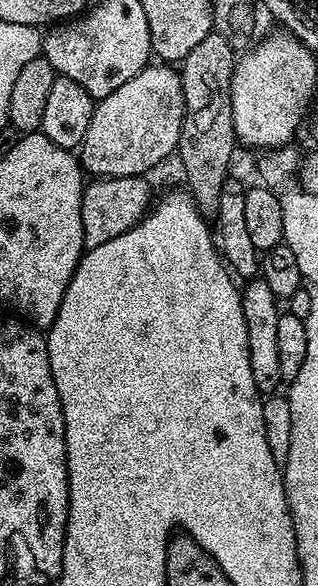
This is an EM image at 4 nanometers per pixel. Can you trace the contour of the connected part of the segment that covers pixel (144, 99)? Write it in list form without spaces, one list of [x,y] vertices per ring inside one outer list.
[[[150,63],[145,69],[142,69],[136,75],[132,75],[132,79],[128,79],[128,83],[123,83],[121,87],[116,87],[116,91],[112,91],[112,95],[101,98],[95,104],[94,114],[92,115],[92,123],[88,123],[88,131],[84,135],[80,146],[80,164],[91,178],[101,179],[104,177],[141,177],[149,174],[149,169],[154,169],[166,156],[173,154],[178,148],[178,140],[180,139],[180,127],[182,126],[182,116],[184,115],[184,91],[182,90],[182,74],[177,68],[171,67],[166,63]]]

